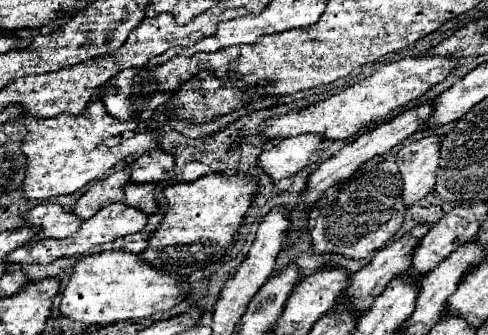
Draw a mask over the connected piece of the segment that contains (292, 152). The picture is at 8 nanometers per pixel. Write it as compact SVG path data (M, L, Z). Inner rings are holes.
M319 135L289 137L271 149L265 149L257 159L257 167L271 179L271 183L279 183L281 179L291 177L303 167L315 163L321 151L323 143Z

